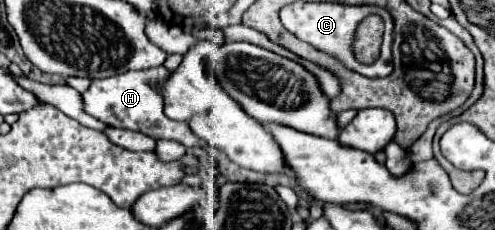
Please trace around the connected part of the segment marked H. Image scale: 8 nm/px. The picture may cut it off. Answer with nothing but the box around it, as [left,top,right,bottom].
[81,66,203,148]

